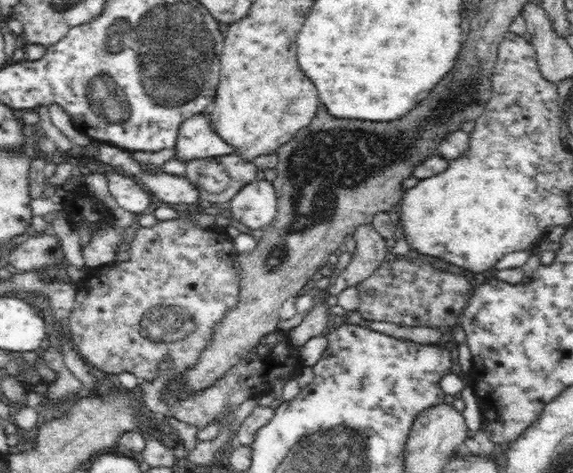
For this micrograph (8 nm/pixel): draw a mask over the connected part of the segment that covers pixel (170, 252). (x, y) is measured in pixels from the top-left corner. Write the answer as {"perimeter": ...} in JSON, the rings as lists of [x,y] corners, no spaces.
{"perimeter":[[[175,218],[172,220],[165,220],[165,222],[159,221],[155,226],[151,228],[140,227],[135,236],[132,236],[131,242],[129,242],[129,259],[126,262],[120,264],[103,265],[99,268],[90,268],[85,278],[78,284],[78,294],[73,308],[71,308],[71,314],[67,323],[65,324],[65,333],[70,336],[70,342],[74,346],[75,350],[80,358],[86,363],[90,364],[97,369],[102,370],[110,374],[119,374],[121,372],[132,372],[139,381],[153,381],[157,378],[157,372],[159,372],[159,362],[163,362],[166,357],[169,357],[173,361],[174,372],[170,376],[170,380],[177,379],[180,373],[187,368],[196,366],[199,361],[200,355],[206,348],[209,340],[211,340],[211,334],[215,330],[215,324],[221,322],[221,318],[227,314],[228,310],[231,310],[237,306],[239,302],[239,290],[240,290],[240,275],[242,274],[237,267],[236,258],[239,254],[236,250],[234,240],[223,230],[223,228],[214,226],[214,229],[205,226],[198,226],[194,224],[192,220],[185,218]]]}

